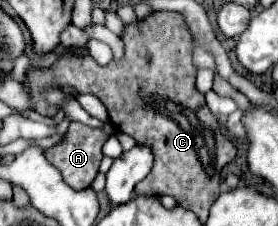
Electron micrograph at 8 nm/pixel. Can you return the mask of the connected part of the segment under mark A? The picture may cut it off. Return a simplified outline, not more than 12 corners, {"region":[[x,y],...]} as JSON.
{"region":[[73,121],[45,149],[69,187],[87,189],[109,135]]}

